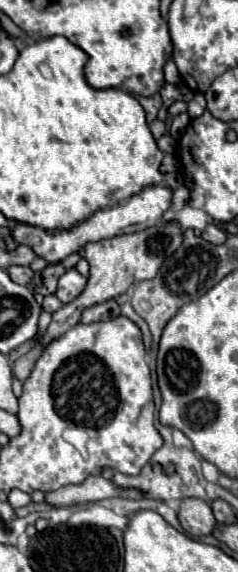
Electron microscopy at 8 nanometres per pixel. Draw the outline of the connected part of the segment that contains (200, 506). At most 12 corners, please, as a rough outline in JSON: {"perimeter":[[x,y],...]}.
{"perimeter":[[201,499],[181,501],[179,521],[189,535],[211,535],[217,521]]}

